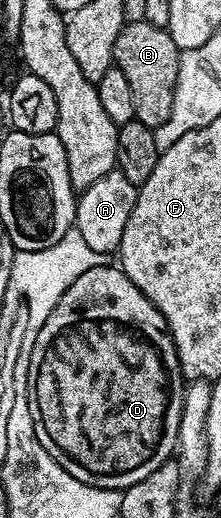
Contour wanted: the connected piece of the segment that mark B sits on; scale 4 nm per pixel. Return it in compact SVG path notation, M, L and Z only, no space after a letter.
M131 20L120 30L120 38L116 38L114 47L114 64L128 78L132 99L136 102L134 118L144 122L144 126L156 129L168 122L168 114L172 114L172 102L176 94L176 78L178 77L178 58L180 49L172 42L169 31L160 26L152 26L148 21Z

